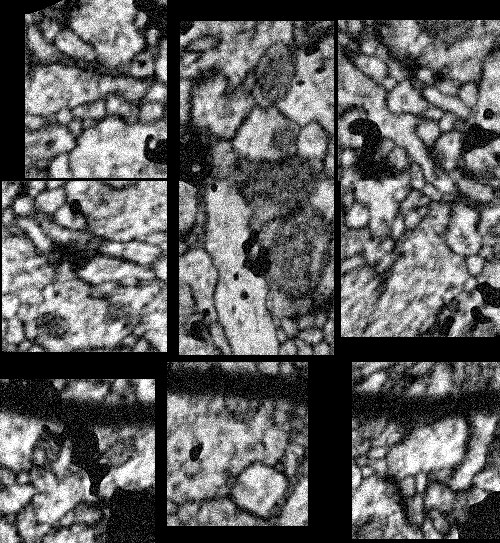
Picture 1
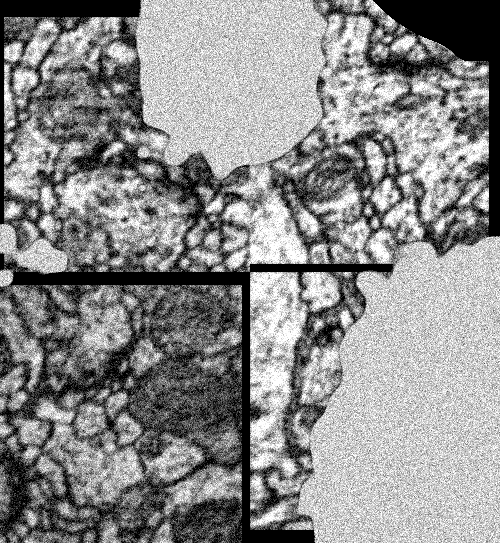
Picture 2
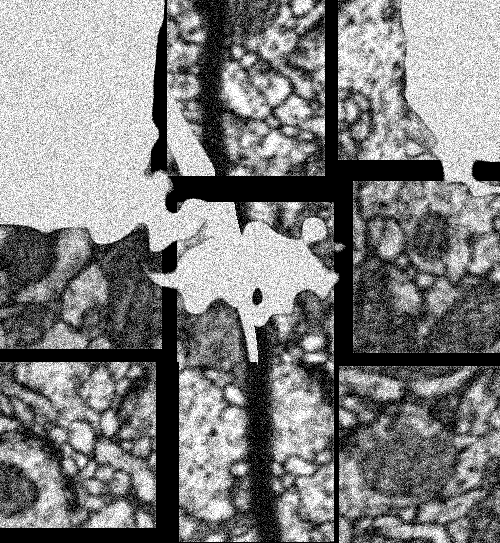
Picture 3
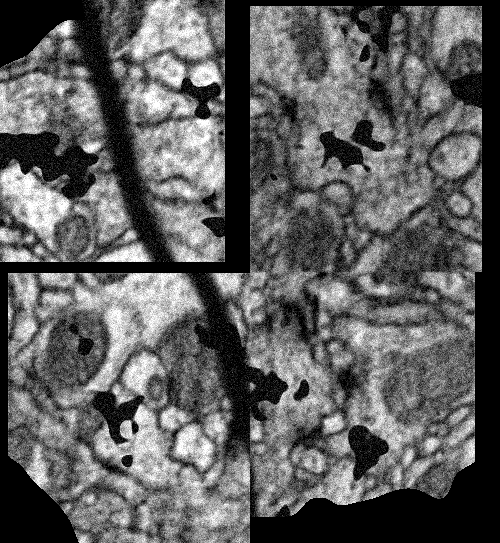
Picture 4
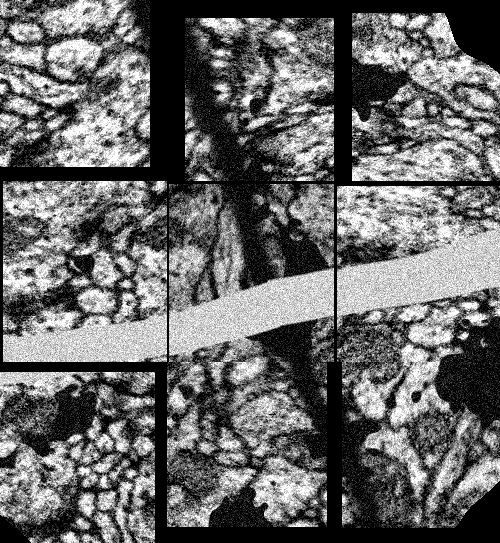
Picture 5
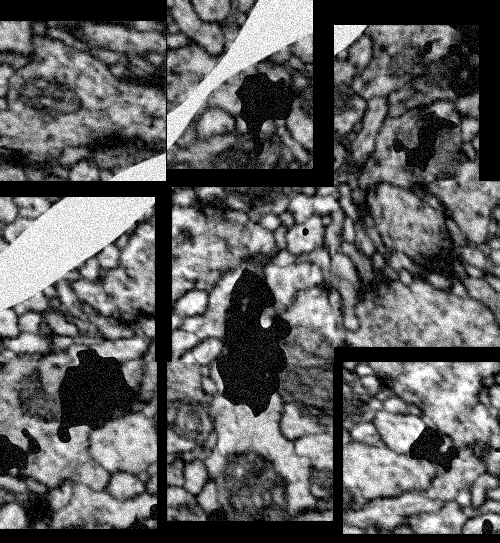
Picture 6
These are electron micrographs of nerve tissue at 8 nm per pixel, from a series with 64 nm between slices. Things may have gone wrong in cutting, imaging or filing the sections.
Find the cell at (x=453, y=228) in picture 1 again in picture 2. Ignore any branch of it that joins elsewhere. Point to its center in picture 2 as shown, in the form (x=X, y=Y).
(x=48, y=225)

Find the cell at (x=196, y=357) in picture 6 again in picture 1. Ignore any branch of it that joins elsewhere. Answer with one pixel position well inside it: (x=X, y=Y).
(x=197, y=269)

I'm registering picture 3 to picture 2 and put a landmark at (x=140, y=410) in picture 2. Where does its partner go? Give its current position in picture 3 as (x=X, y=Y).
(x=121, y=335)

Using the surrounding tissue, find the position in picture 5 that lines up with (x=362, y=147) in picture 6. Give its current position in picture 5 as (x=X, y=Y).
(x=247, y=71)

